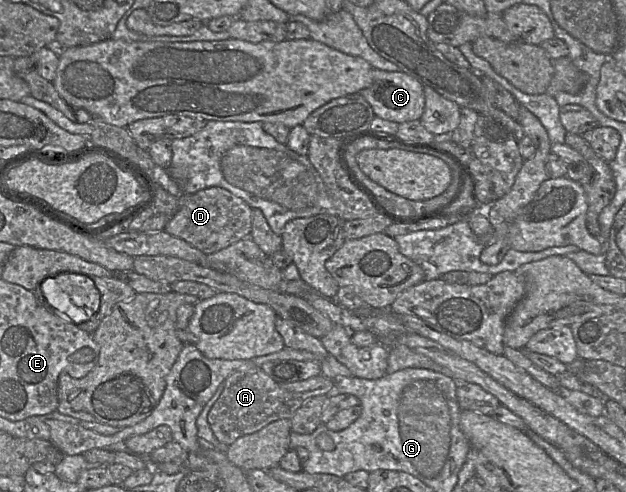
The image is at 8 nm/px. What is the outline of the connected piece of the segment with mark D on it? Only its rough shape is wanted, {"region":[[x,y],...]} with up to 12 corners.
{"region":[[221,187],[177,197],[164,230],[208,255],[250,236],[252,208]]}

